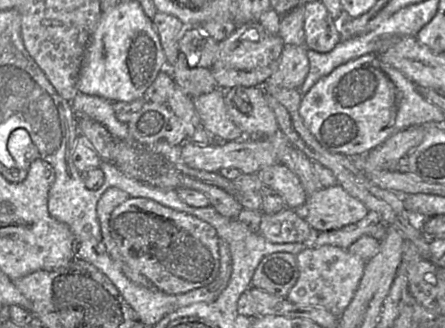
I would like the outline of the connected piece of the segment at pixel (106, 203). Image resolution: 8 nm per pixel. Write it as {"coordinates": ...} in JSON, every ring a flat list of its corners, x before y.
{"coordinates":[[111,187,105,191,97,204,97,215,101,228,102,240,111,258,119,265,119,261,124,261,117,246,110,234,110,219,114,209,128,200,130,195,116,187]]}

